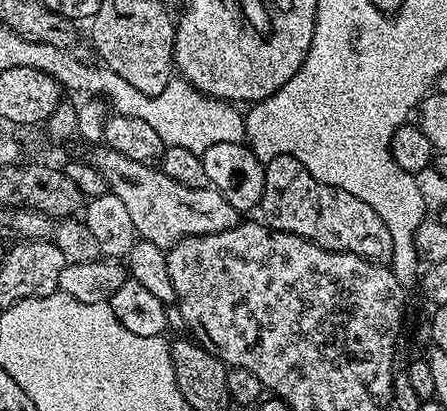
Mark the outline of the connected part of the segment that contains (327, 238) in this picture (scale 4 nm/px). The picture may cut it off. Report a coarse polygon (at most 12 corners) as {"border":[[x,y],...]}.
{"border":[[294,156],[266,163],[258,214],[323,250],[393,257],[366,200]]}

